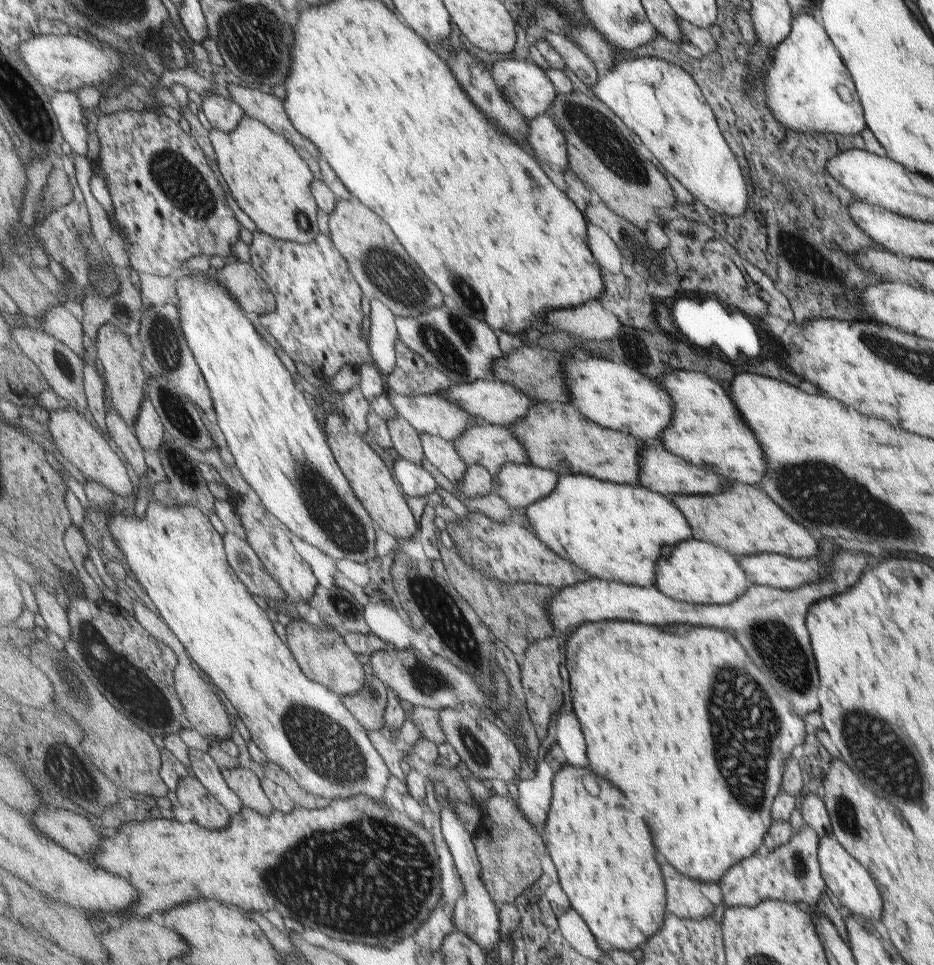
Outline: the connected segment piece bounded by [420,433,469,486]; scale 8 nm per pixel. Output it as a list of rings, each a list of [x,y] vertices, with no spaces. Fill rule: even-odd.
[[[420,433],[420,437],[427,460],[451,483],[458,486],[469,467],[457,452],[454,443],[429,433]]]

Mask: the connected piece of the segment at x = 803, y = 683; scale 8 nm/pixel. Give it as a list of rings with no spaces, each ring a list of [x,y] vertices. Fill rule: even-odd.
[[[838,548],[833,554],[824,556],[826,559],[826,575],[824,579],[816,580],[816,583],[804,584],[794,589],[774,589],[763,585],[749,584],[743,595],[726,605],[692,605],[691,603],[674,601],[659,592],[654,586],[641,588],[618,583],[617,581],[611,582],[591,578],[584,583],[553,591],[553,596],[549,598],[546,609],[556,629],[557,636],[566,634],[571,637],[573,631],[576,631],[579,627],[584,627],[587,623],[598,623],[599,621],[610,621],[611,619],[637,623],[643,622],[643,624],[653,624],[653,626],[691,624],[691,626],[715,626],[715,628],[727,630],[739,640],[739,644],[745,648],[745,652],[749,654],[753,664],[767,676],[767,680],[773,682],[773,688],[793,704],[797,714],[805,715],[808,712],[817,710],[819,704],[817,704],[817,670],[815,670],[815,662],[811,658],[807,630],[803,626],[804,616],[813,603],[845,592],[859,578],[859,574],[865,570],[864,566],[870,557],[873,557],[871,553]]]

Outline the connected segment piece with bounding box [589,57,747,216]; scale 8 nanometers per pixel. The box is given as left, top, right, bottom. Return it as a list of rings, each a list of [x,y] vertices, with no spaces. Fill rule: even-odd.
[[[634,57],[601,73],[599,82],[589,88],[645,140],[645,148],[693,198],[718,214],[743,214],[747,192],[739,166],[721,132],[717,134],[706,98],[684,68],[657,57]]]

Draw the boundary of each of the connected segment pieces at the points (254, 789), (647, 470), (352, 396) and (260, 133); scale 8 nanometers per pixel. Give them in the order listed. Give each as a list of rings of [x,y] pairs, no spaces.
[[[236,767],[222,769],[227,784],[239,795],[245,807],[269,816],[274,811],[273,803],[263,788],[262,779],[253,770]]]
[[[650,441],[641,448],[639,472],[641,472],[639,474],[641,480],[638,480],[638,484],[643,484],[643,488],[651,488],[651,491],[663,496],[669,496],[669,494],[671,496],[675,494],[712,495],[725,490],[727,484],[727,481],[712,471],[707,472],[703,466],[689,464],[689,461],[665,450],[658,441]]]
[[[357,385],[343,394],[342,404],[342,413],[348,420],[349,428],[358,432],[359,435],[367,433],[368,416],[372,411],[372,406],[361,386]]]
[[[246,114],[236,131],[226,133],[212,128],[210,139],[216,152],[216,164],[231,195],[257,226],[257,230],[282,241],[293,241],[304,245],[317,240],[320,232],[319,222],[317,222],[318,204],[315,200],[316,196],[313,196],[313,192],[311,192],[313,170],[309,168],[304,157],[285,135],[275,132],[269,128],[269,125]]]

